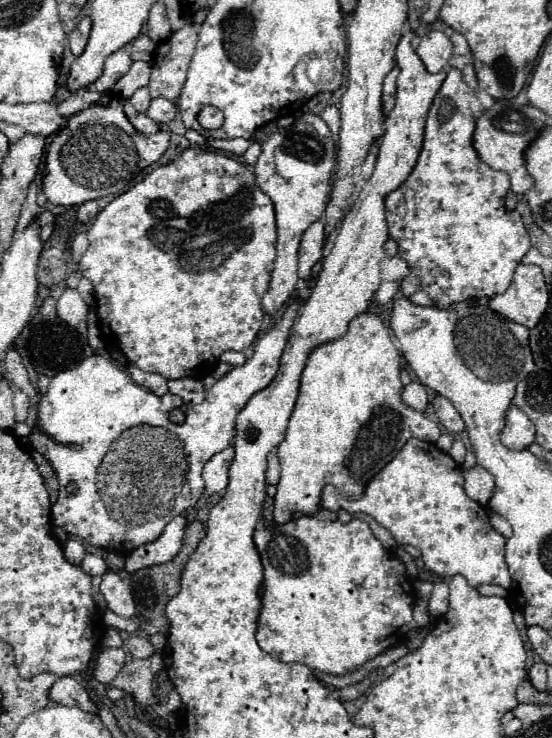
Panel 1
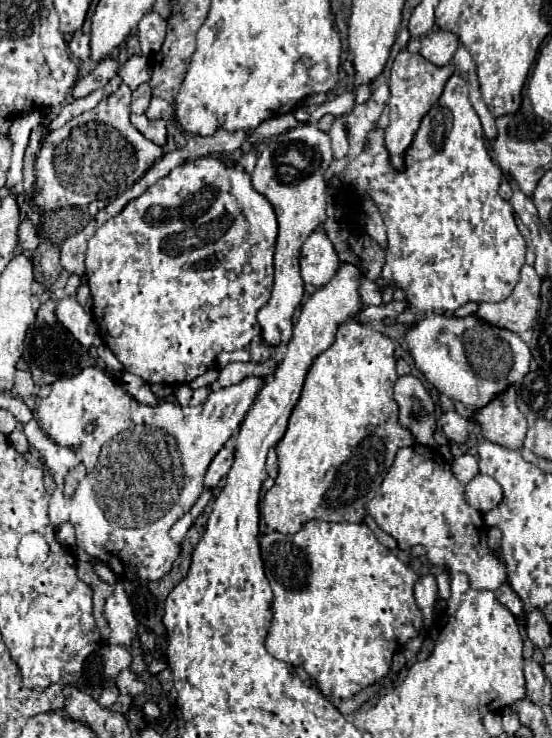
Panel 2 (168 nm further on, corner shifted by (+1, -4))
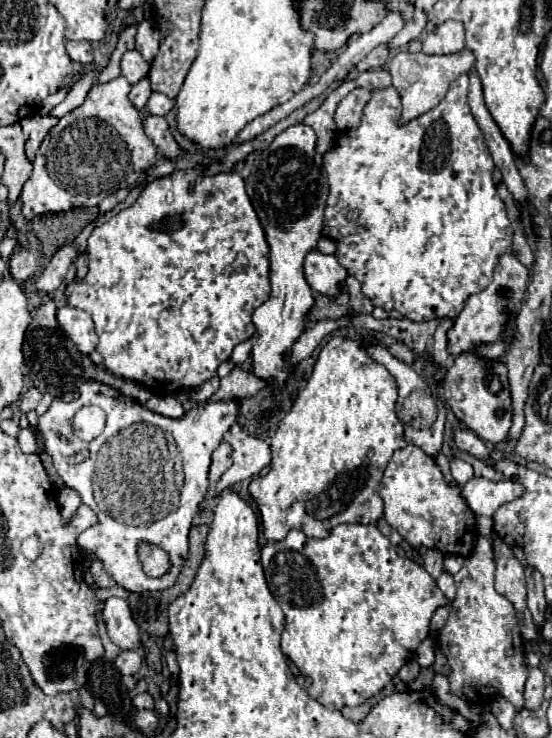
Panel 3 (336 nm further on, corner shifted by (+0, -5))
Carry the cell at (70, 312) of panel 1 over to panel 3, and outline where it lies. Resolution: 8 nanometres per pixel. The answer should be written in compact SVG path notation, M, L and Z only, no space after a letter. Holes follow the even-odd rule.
M62 307L58 309L58 323L64 329L64 333L74 341L74 345L80 349L80 353L90 355L96 349L98 335L92 317L86 311Z

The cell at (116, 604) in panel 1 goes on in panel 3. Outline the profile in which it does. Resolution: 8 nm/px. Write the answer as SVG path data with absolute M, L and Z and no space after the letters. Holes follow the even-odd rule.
M110 597L104 601L104 623L108 629L108 637L120 647L120 649L138 649L140 643L140 631L134 623L128 601L118 597Z

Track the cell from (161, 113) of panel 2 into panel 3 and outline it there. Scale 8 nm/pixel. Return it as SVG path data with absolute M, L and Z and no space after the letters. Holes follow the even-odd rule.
M152 93L146 103L146 109L150 115L166 115L172 109L172 105L174 105L174 101L170 97L166 97L164 93Z

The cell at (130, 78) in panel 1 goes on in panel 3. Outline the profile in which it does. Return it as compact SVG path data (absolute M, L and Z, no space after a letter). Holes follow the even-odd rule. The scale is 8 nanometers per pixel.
M132 49L132 51L124 53L124 57L120 61L120 69L122 69L122 75L128 79L128 83L136 83L148 75L150 63L146 63L142 59L142 55L136 49Z

